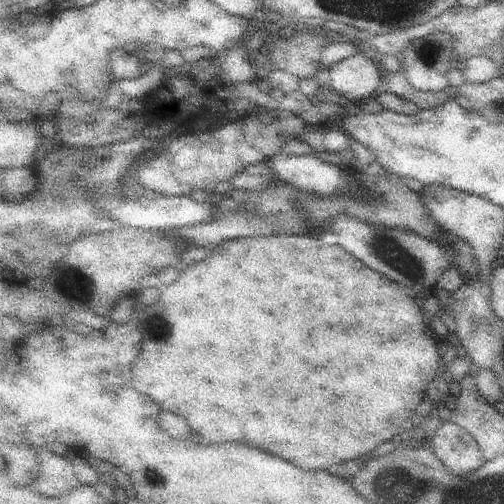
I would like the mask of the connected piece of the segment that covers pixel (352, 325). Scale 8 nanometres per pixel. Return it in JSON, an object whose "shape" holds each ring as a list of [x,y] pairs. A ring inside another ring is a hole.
{"shape":[[[282,234],[282,236],[254,236],[254,238],[242,237],[230,239],[218,246],[218,248],[214,248],[210,255],[204,260],[182,266],[181,272],[182,276],[179,276],[176,281],[171,285],[167,285],[167,287],[161,291],[161,296],[157,302],[139,311],[138,321],[140,330],[142,330],[142,334],[144,334],[144,348],[142,348],[140,360],[132,366],[132,372],[134,372],[134,388],[146,392],[146,394],[148,394],[152,400],[156,400],[164,410],[170,410],[170,412],[174,412],[174,414],[182,414],[182,416],[190,422],[190,426],[192,426],[196,432],[200,432],[204,438],[208,438],[210,442],[230,442],[230,440],[234,440],[234,442],[246,442],[246,444],[252,444],[252,446],[260,446],[260,448],[264,448],[264,450],[268,450],[268,452],[272,452],[272,454],[278,454],[278,456],[282,456],[284,460],[300,466],[302,470],[328,470],[330,466],[338,467],[344,464],[344,462],[370,456],[372,455],[372,451],[376,450],[380,444],[384,444],[384,442],[388,442],[388,440],[394,440],[404,424],[410,420],[412,414],[414,414],[414,410],[422,404],[430,381],[434,380],[443,369],[443,347],[436,342],[432,328],[426,324],[426,318],[424,318],[424,314],[422,314],[422,308],[420,308],[420,306],[416,304],[416,300],[406,292],[406,288],[400,286],[400,284],[396,284],[394,280],[382,276],[380,272],[370,270],[366,264],[362,264],[362,262],[360,262],[354,254],[350,254],[346,248],[342,248],[342,246],[326,246],[326,244],[322,244],[322,242],[318,240],[318,237],[310,238],[310,236],[286,236],[286,234]]]}

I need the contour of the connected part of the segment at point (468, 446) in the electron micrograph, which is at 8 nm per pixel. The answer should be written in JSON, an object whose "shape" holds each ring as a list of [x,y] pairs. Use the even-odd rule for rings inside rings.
{"shape":[[[443,422],[436,435],[428,438],[424,445],[430,446],[438,460],[451,472],[452,475],[465,477],[478,470],[487,460],[480,450],[479,444],[472,434],[455,422]]]}

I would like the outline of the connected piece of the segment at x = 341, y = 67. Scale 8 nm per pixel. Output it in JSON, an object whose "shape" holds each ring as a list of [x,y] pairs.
{"shape":[[[360,52],[353,57],[345,58],[336,63],[331,69],[329,77],[331,88],[340,96],[356,104],[371,104],[371,100],[381,91],[384,86],[384,70],[382,67],[374,64],[372,59]]]}

